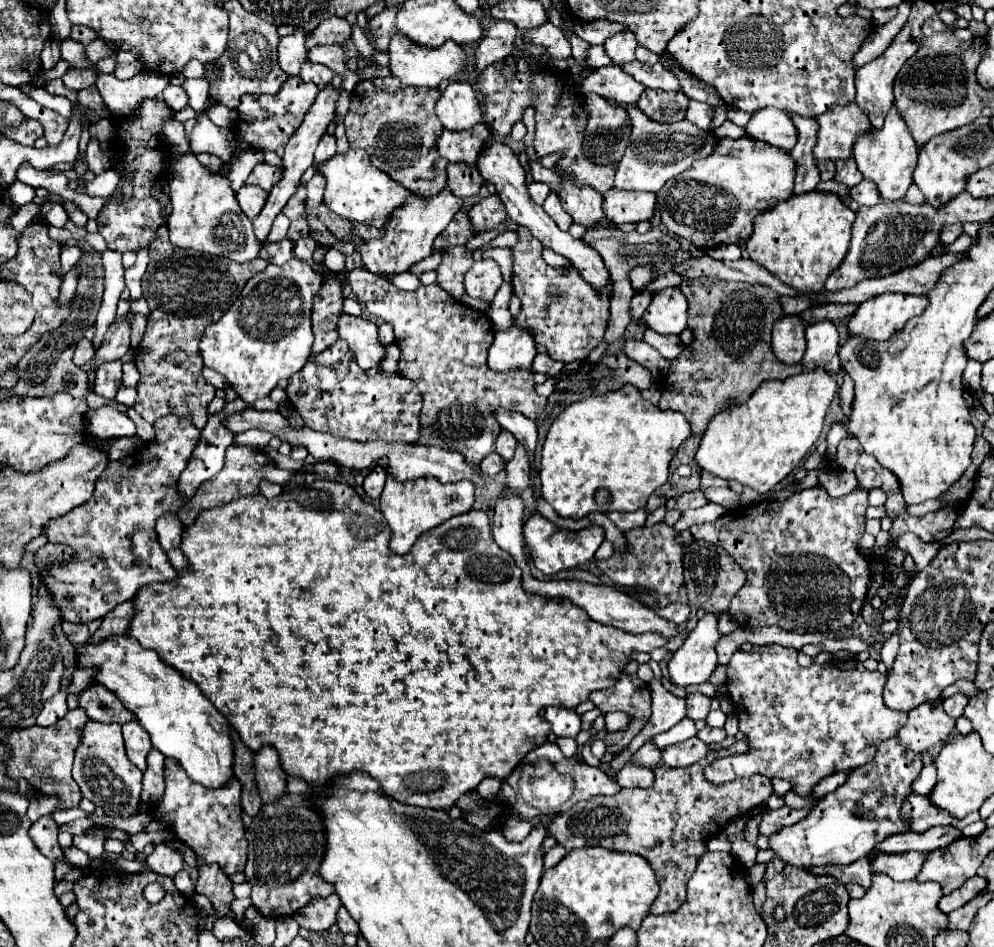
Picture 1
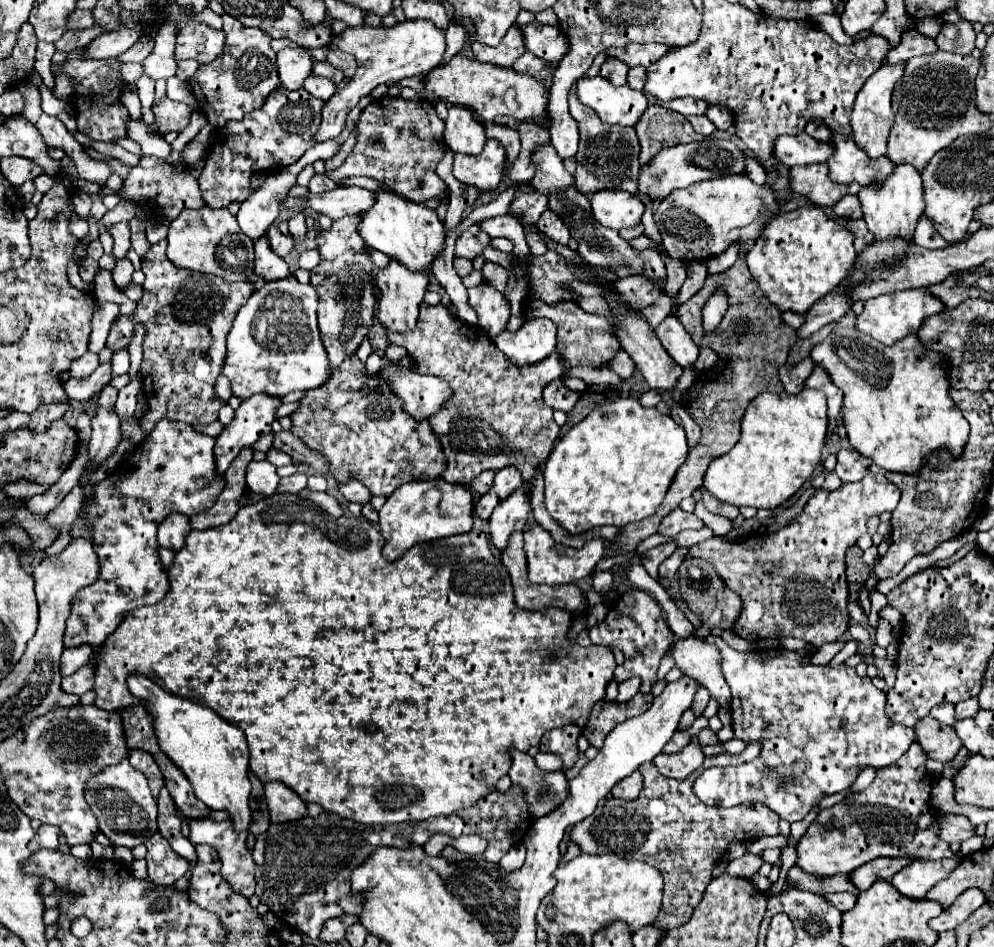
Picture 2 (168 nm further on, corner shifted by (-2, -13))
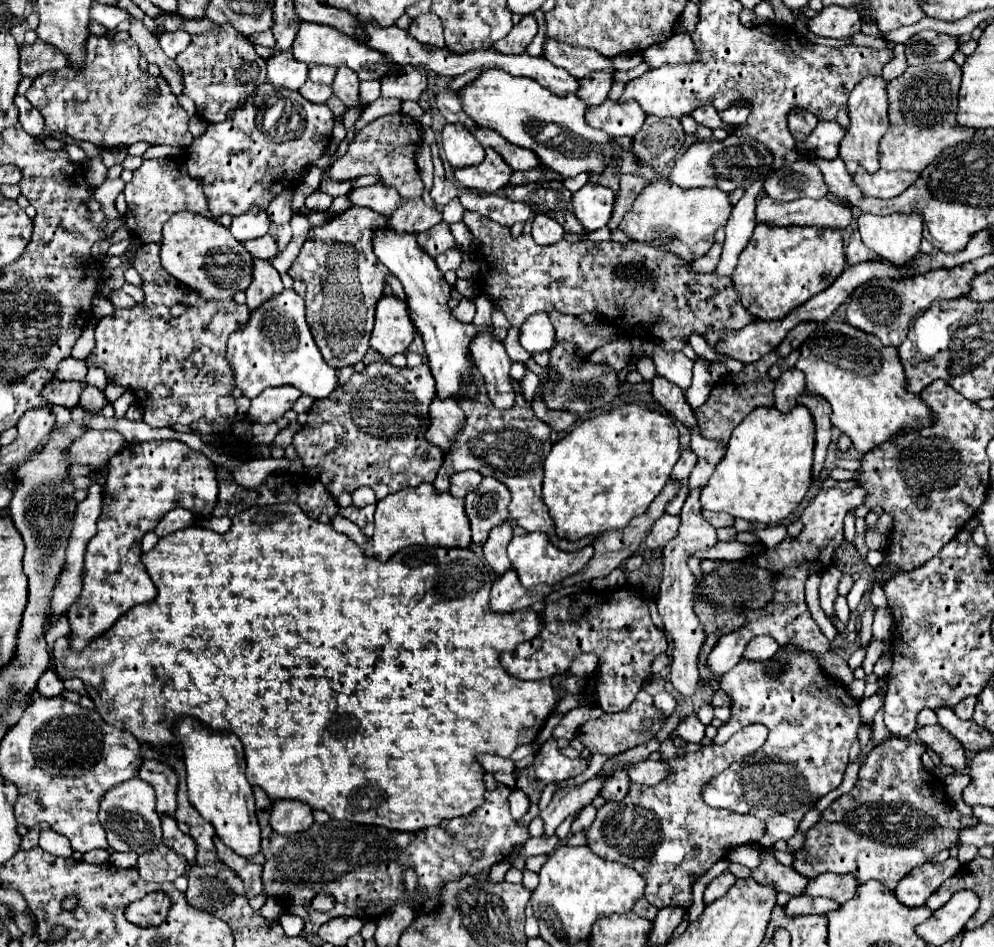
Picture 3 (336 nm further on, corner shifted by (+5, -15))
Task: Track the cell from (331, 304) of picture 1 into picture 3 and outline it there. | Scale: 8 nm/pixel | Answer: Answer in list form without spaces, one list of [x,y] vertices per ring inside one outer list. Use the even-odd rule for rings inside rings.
[[[352,206],[332,216],[326,224],[310,228],[288,274],[306,282],[306,322],[324,360],[340,370],[364,360],[374,328],[376,302],[384,296],[386,276],[390,274],[372,250],[374,228],[384,228],[388,218],[370,208]],[[320,298],[320,300],[318,300]],[[316,308],[320,312],[316,312]]]

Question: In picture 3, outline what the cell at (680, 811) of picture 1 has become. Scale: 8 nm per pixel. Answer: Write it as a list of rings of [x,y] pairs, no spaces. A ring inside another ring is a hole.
[[[752,724],[748,728],[742,728],[736,732],[726,744],[710,744],[704,746],[698,752],[688,752],[688,754],[678,754],[666,764],[670,766],[668,776],[658,782],[656,786],[642,786],[642,784],[632,784],[628,796],[622,802],[606,802],[594,820],[594,824],[586,830],[588,836],[588,846],[594,854],[602,856],[604,860],[614,860],[620,864],[626,864],[634,868],[644,880],[644,898],[656,906],[656,908],[666,908],[666,906],[682,906],[690,908],[692,904],[692,878],[708,872],[718,860],[722,860],[730,850],[736,846],[756,842],[760,836],[764,836],[764,824],[756,820],[754,816],[744,816],[736,814],[726,808],[712,808],[702,800],[702,790],[704,786],[722,772],[722,768],[728,768],[732,762],[742,760],[744,756],[756,752],[764,742],[766,742],[768,730],[762,724]]]

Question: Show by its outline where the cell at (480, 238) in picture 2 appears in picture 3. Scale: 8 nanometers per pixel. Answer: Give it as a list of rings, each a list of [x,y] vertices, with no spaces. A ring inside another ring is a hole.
[[[450,248],[448,252],[436,256],[436,266],[440,268],[442,274],[448,272],[448,270],[456,270],[460,266],[460,262],[462,262],[462,254],[458,250],[454,250],[454,248]]]

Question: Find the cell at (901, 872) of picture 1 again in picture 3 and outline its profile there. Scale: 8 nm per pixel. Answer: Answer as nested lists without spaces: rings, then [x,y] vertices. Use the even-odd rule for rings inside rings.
[[[948,858],[944,864],[924,864],[924,868],[916,868],[912,876],[904,876],[900,886],[896,886],[896,898],[908,908],[924,906],[926,900],[936,892],[948,878],[956,874],[960,862],[956,858]]]

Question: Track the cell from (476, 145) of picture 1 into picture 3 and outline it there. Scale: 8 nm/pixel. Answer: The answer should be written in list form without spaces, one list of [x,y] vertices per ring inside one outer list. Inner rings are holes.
[[[486,148],[486,158],[482,164],[472,168],[456,168],[454,178],[464,188],[490,194],[504,188],[510,182],[512,172],[514,170],[502,160],[502,156],[496,150]]]

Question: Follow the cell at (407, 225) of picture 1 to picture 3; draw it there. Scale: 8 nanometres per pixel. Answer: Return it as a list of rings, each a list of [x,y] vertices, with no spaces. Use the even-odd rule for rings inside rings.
[[[382,296],[376,306],[376,324],[370,346],[390,360],[394,354],[406,354],[414,338],[414,328],[406,314],[406,304],[398,296]]]

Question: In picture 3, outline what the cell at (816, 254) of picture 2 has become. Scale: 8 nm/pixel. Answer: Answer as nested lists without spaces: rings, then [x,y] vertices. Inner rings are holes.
[[[758,224],[746,248],[738,256],[732,274],[734,288],[744,308],[760,320],[780,320],[812,296],[826,290],[846,266],[842,236],[818,226],[776,226]]]

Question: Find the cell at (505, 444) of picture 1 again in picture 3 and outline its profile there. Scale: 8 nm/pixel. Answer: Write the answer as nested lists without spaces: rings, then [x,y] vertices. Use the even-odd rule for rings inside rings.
[[[482,478],[476,492],[466,496],[466,516],[472,524],[472,542],[482,546],[488,532],[510,518],[510,492],[504,484],[492,478]]]

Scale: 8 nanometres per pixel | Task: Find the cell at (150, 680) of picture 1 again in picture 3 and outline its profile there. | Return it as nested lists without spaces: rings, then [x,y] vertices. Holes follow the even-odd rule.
[[[180,720],[180,724],[176,724],[176,736],[180,736],[180,746],[184,748],[190,804],[216,828],[218,838],[238,856],[256,856],[262,838],[252,786],[244,776],[246,764],[238,736],[228,732],[208,732],[208,728],[200,728],[194,720]]]

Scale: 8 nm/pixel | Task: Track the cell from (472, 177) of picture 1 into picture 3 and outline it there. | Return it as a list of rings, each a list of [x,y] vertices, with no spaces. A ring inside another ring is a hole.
[[[440,222],[434,228],[430,228],[428,234],[426,232],[420,232],[416,236],[416,242],[418,242],[418,246],[426,254],[430,254],[432,258],[436,258],[438,254],[442,254],[442,252],[446,252],[446,250],[450,250],[454,246],[454,236],[450,234],[448,224],[446,222]]]

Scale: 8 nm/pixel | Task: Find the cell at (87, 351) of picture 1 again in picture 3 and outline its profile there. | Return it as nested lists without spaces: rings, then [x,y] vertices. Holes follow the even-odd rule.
[[[68,358],[68,360],[62,360],[54,372],[54,378],[56,380],[76,380],[76,382],[82,382],[86,378],[86,372],[88,368],[84,368],[84,360],[76,360],[76,358]]]

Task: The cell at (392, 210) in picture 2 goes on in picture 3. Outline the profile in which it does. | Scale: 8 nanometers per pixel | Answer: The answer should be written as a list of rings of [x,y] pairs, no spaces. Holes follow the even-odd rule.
[[[390,228],[376,230],[374,236],[374,254],[378,260],[402,282],[406,292],[406,304],[410,322],[416,332],[424,340],[428,366],[436,382],[436,394],[440,400],[476,400],[478,388],[472,378],[472,358],[470,358],[470,342],[476,336],[474,324],[464,324],[452,316],[448,306],[450,286],[444,280],[444,274],[436,268],[436,262],[416,248],[416,234],[396,234]]]

